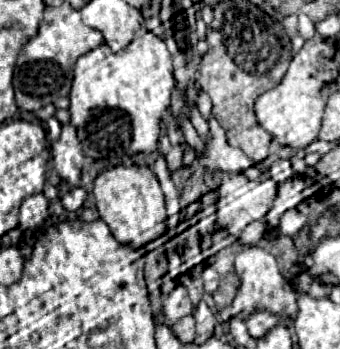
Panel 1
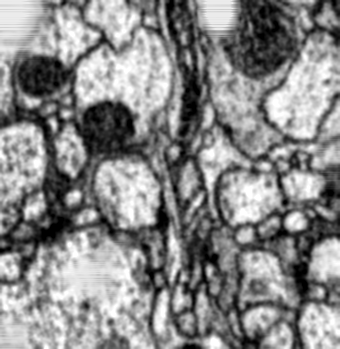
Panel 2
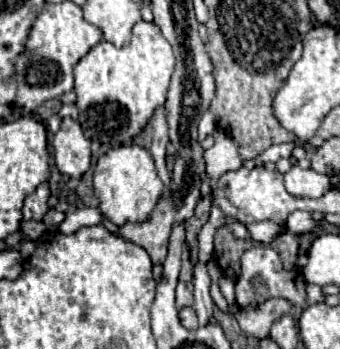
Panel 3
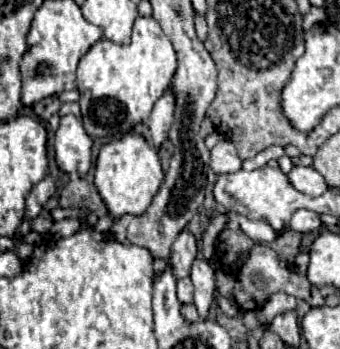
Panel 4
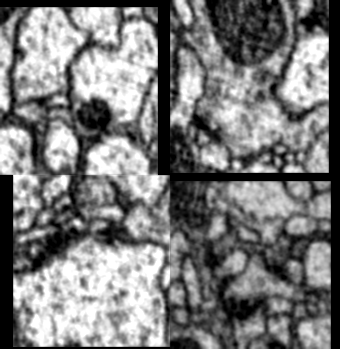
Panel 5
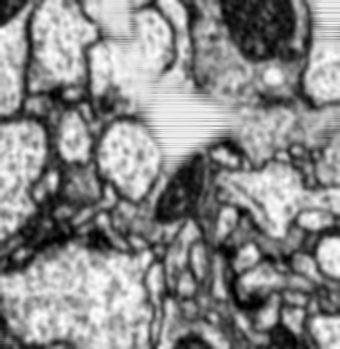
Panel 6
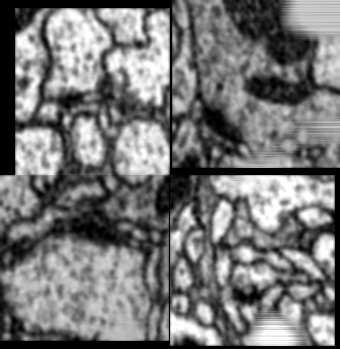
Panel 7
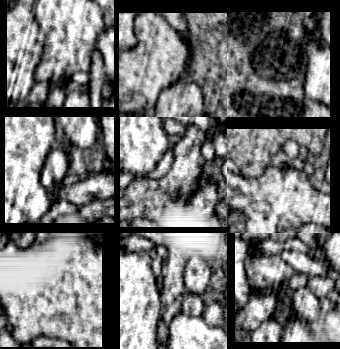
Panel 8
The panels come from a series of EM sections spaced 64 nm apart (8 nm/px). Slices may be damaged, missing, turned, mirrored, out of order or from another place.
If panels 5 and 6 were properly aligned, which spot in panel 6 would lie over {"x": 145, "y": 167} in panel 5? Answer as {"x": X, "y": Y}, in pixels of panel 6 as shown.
{"x": 157, "y": 161}

